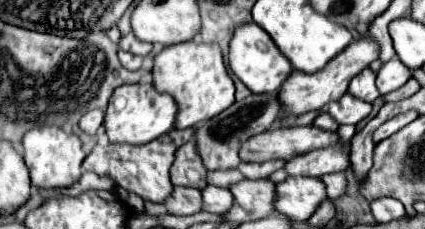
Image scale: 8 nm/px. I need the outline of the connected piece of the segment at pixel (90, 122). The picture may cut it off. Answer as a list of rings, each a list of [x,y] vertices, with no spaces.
[[[93,109],[93,111],[89,111],[89,113],[85,113],[85,115],[81,117],[79,127],[81,127],[85,133],[95,135],[97,129],[103,125],[103,117],[105,117],[105,113],[103,113],[101,109]]]

